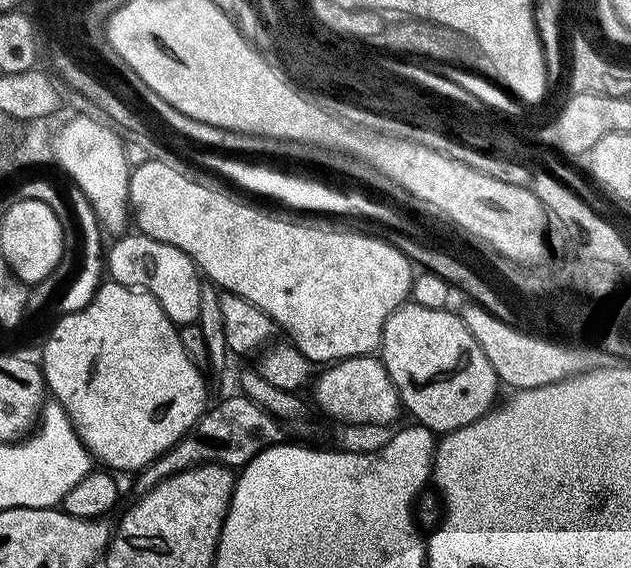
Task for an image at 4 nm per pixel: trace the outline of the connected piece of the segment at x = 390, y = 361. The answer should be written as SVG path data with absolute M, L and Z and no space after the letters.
M401 304L384 324L378 352L407 414L434 434L464 428L487 416L493 407L496 371L455 311Z

